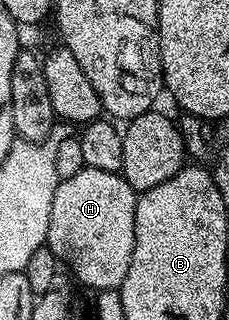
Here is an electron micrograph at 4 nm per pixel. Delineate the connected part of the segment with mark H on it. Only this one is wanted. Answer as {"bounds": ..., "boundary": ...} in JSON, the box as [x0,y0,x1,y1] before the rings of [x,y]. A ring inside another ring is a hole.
{"bounds":[46,168,138,290],"boundary":[[[96,168],[82,169],[71,179],[59,182],[52,201],[46,242],[50,250],[61,264],[70,267],[75,277],[84,285],[101,290],[119,290],[128,266],[131,263],[132,251],[135,247],[135,203],[138,194],[134,188],[123,179],[122,175],[114,172],[100,171]]]}

